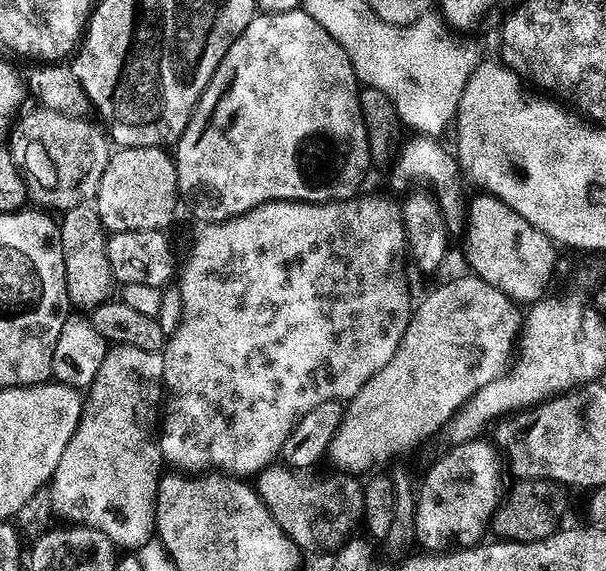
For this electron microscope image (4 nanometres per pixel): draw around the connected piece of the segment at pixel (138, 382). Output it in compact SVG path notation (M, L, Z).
M112 345L108 350L106 359L102 361L102 367L98 369L98 375L93 379L92 384L86 393L86 408L80 417L78 427L66 445L66 451L62 451L62 459L58 459L58 467L54 471L50 482L50 492L52 494L52 508L57 514L64 517L73 517L73 522L83 523L92 529L100 529L113 545L124 551L139 550L141 545L145 545L153 540L156 531L156 492L160 486L162 476L162 458L160 456L160 443L158 440L158 414L162 409L162 394L164 388L164 354L146 351L133 345Z

